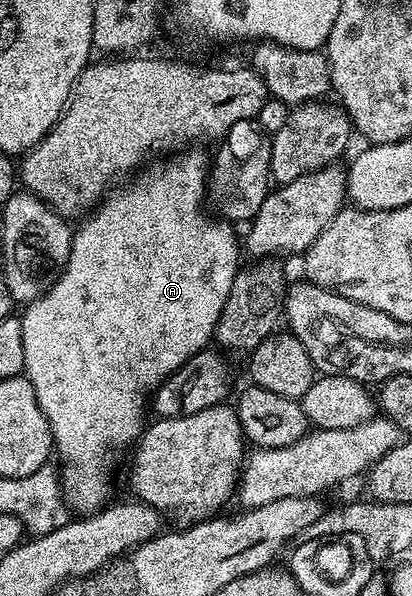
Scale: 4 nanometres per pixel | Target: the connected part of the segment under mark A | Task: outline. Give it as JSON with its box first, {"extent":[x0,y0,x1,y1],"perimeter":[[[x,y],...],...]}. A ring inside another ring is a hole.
{"extent":[20,152,240,514],"perimeter":[[[189,152],[177,158],[163,159],[166,161],[162,165],[148,172],[143,171],[142,180],[128,185],[127,188],[115,187],[103,199],[101,205],[95,207],[92,214],[87,215],[79,223],[83,224],[73,229],[70,257],[66,263],[66,269],[59,274],[57,282],[50,287],[46,295],[35,300],[33,304],[25,305],[23,312],[26,313],[21,313],[20,316],[24,330],[24,362],[26,363],[24,375],[34,388],[40,410],[50,423],[56,456],[62,459],[60,479],[62,491],[66,495],[66,503],[78,514],[98,512],[111,503],[110,468],[107,465],[106,452],[112,451],[113,448],[122,448],[125,444],[133,445],[137,441],[147,427],[148,420],[145,420],[145,416],[146,412],[148,416],[148,405],[151,403],[154,390],[160,387],[175,370],[188,363],[196,353],[203,351],[213,341],[220,310],[224,310],[224,302],[228,302],[234,276],[240,271],[239,237],[238,240],[234,237],[234,232],[230,229],[233,227],[227,221],[215,218],[204,207],[204,201],[208,196],[208,156],[202,152]]]}

